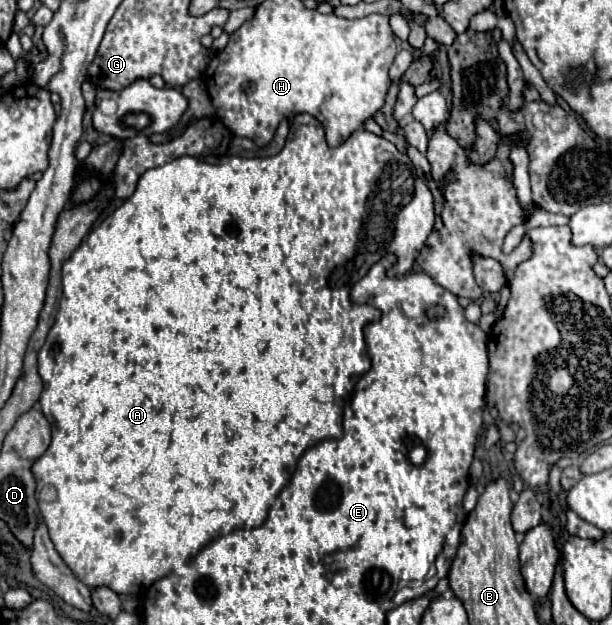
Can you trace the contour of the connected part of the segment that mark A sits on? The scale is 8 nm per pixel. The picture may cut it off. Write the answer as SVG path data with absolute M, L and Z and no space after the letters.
M297 114L291 120L291 132L287 138L285 148L269 158L239 158L239 156L223 156L205 158L193 158L193 156L181 156L175 158L163 166L151 168L147 170L137 184L137 190L131 198L127 198L127 202L123 206L119 206L113 214L109 214L85 240L83 244L73 252L73 256L63 264L63 298L59 304L59 312L55 316L55 324L47 334L47 340L43 344L43 348L39 350L39 374L43 380L43 392L39 398L41 410L47 416L47 420L51 422L51 444L47 448L47 452L35 460L33 464L33 476L37 481L36 495L41 510L41 516L49 528L49 536L51 542L55 544L55 550L59 552L59 556L63 558L63 562L71 568L71 572L89 588L99 588L99 586L107 586L117 594L137 594L143 588L149 588L153 582L161 580L163 576L171 574L177 566L181 564L189 564L197 552L207 546L209 542L213 542L215 538L219 538L221 534L233 532L237 528L253 528L261 522L265 522L267 512L273 504L273 500L279 496L279 492L287 486L289 478L293 476L299 458L303 456L303 452L311 446L315 446L321 440L327 438L339 438L343 436L343 406L345 400L353 394L355 382L371 368L371 360L367 358L367 348L365 348L365 340L363 340L363 328L367 322L371 320L379 320L381 312L371 308L371 306L357 306L349 302L349 292L353 288L353 284L363 278L367 274L367 270L379 262L385 254L395 254L397 256L397 268L401 274L407 274L415 262L415 258L419 256L427 236L433 230L435 224L435 204L433 204L433 194L429 192L429 188L425 186L425 182L421 178L417 178L413 164L409 160L407 154L401 154L391 142L387 142L381 136L375 136L367 130L357 130L349 136L347 142L343 142L337 148L329 148L325 142L325 132L323 126L309 114Z

